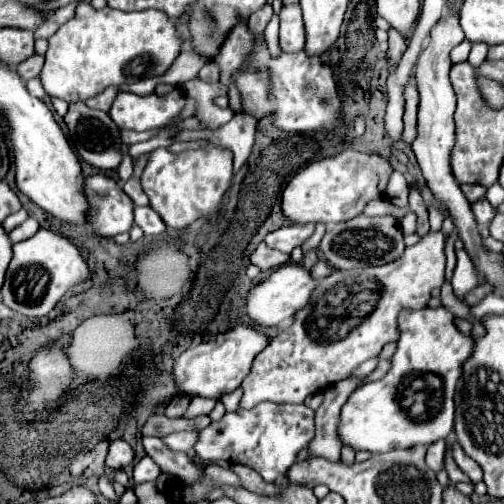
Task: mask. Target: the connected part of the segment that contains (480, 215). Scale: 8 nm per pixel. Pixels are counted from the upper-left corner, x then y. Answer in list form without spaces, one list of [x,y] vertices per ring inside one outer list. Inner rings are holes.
[[[482,197],[482,199],[478,199],[478,201],[472,203],[472,213],[474,213],[474,217],[476,217],[478,223],[488,223],[496,215],[486,197]]]

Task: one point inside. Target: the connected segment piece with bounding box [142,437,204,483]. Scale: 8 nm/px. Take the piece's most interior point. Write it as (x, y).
(177, 464)

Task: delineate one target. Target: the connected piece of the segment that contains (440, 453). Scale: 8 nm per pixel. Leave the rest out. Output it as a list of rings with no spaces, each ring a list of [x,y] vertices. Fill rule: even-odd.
[[[444,439],[430,443],[428,451],[426,451],[426,465],[432,471],[440,471],[444,465],[444,453],[446,453],[446,441]]]

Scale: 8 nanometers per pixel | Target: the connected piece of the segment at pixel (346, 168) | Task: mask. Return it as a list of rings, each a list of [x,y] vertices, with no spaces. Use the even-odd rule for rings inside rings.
[[[354,149],[342,151],[310,163],[286,187],[282,197],[282,211],[294,223],[326,223],[336,225],[358,217],[374,199],[384,199],[384,187],[392,175],[392,163],[382,155],[368,155]],[[382,177],[382,193],[378,189]]]

